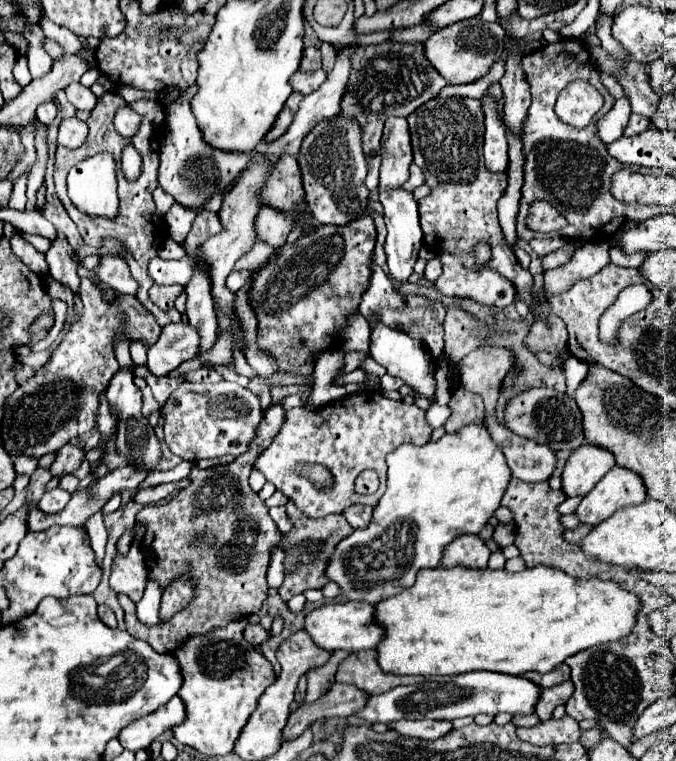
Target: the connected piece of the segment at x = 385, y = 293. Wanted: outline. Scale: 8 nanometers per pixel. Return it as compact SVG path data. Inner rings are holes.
M372 262L372 274L370 274L370 286L368 290L362 294L362 302L360 308L364 318L368 320L382 320L384 324L388 324L390 328L396 328L396 324L404 326L404 332L416 340L422 340L428 348L432 358L440 358L444 354L444 330L442 330L442 322L446 316L446 310L440 302L432 302L428 298L422 296L402 296L400 292L396 292L392 288L392 282L388 278L388 274L376 264Z

